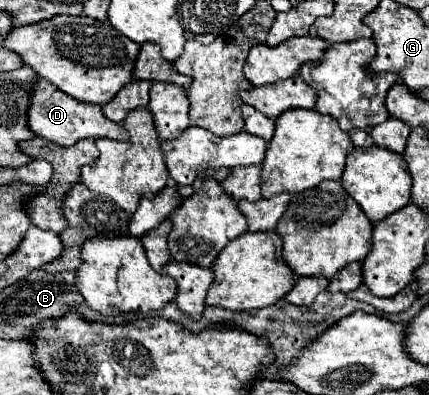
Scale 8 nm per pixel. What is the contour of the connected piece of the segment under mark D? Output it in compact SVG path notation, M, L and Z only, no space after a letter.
M37 79L33 83L31 89L31 97L29 97L29 109L27 109L27 125L33 131L33 135L53 141L57 145L63 147L71 147L75 145L79 139L99 139L99 137L109 137L109 139L117 139L117 141L127 141L129 133L119 125L109 121L103 113L99 105L93 103L81 103L75 97L69 97L67 93L61 93L57 87L53 87L49 81L45 79Z

